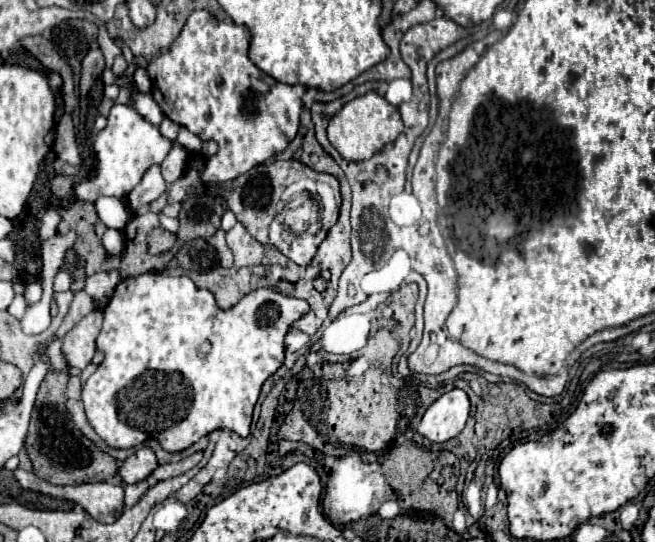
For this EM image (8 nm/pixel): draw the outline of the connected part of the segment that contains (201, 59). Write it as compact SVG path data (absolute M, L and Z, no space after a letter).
M199 9L189 15L181 35L175 39L169 51L157 55L145 67L153 83L151 95L165 113L165 117L169 117L177 125L187 127L203 141L215 139L219 143L217 157L211 157L207 161L207 167L201 175L205 183L225 183L247 173L255 165L261 165L281 153L297 135L303 95L307 89L303 85L287 85L265 75L249 59L249 41L251 33L245 25L217 21L209 11Z

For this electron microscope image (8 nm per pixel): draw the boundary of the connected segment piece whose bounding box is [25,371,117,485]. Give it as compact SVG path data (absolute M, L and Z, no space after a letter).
M49 371L41 381L33 407L33 421L29 425L29 433L25 439L29 457L33 461L33 471L37 477L53 485L81 485L93 481L107 481L117 473L117 459L103 453L79 429L73 427L63 397L67 381L69 375L61 371Z

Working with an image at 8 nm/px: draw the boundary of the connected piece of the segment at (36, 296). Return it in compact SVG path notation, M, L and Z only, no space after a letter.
M37 281L35 285L27 285L27 289L25 289L25 301L27 301L27 305L35 305L41 299L41 293L43 293L41 281Z

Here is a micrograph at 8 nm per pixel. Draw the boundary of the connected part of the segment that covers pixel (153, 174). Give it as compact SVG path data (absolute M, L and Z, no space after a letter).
M153 165L149 167L149 171L145 171L141 183L129 193L129 205L133 209L141 209L147 207L151 201L155 201L159 195L163 195L167 189L165 179L161 177L161 167Z

